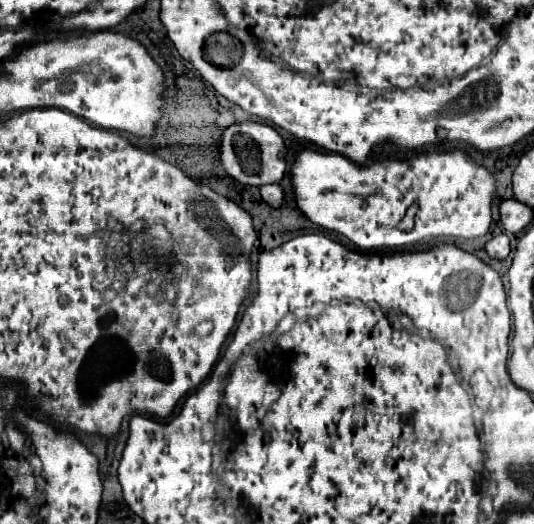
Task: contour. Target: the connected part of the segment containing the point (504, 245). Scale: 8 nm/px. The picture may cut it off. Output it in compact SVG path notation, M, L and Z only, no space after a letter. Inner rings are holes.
M498 234L492 240L488 240L486 252L490 254L490 258L504 260L510 254L510 240L508 240L508 236L506 234Z

